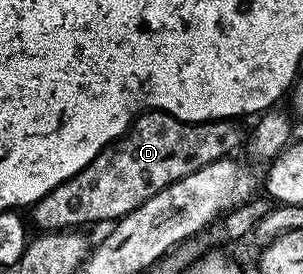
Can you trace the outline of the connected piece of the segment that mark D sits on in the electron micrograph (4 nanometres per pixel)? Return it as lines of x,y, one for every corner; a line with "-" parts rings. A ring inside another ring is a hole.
153,109
151,111
145,111
136,120
132,122
132,126
128,128
127,133
120,137
117,141
112,142
97,155
90,163
86,163
86,167
82,167
82,171
78,171
78,175
74,175
70,179
66,179
62,183
58,183
58,187
54,187
54,191
50,191
46,195
42,195
42,199
38,199
33,205
30,206
30,213
32,213
31,224
37,225
37,230
46,233
59,233
61,231
76,231
81,227
88,227
84,225
92,225
95,221
108,221
107,223
115,223
120,220
121,217
125,217
130,211
134,211
138,207
142,207
142,203
146,203
146,199
154,199
154,195
158,195
158,191
162,191
166,187
170,187
170,183
178,183
178,179
186,179
186,175
194,175
202,167
206,167
210,163
215,161
223,161
231,158
232,153
240,144
242,146
246,141
246,129
244,131
243,125
236,119
225,119
223,121
183,121
178,119
174,115
164,113
160,109

